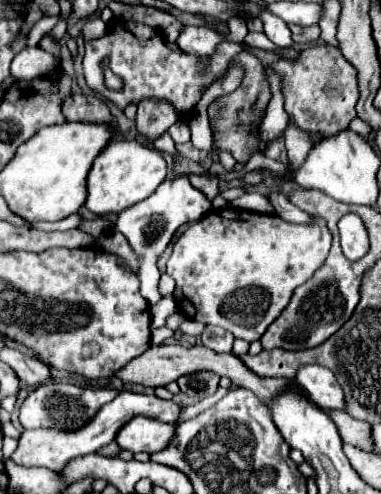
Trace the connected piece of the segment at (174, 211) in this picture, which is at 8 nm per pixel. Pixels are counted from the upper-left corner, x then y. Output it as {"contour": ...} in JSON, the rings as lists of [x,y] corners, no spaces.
{"contour":[[[176,177],[176,179],[166,179],[148,199],[140,201],[138,205],[132,205],[130,209],[126,209],[118,215],[116,231],[120,231],[128,239],[128,243],[132,245],[132,249],[138,255],[142,255],[142,265],[138,271],[140,293],[150,305],[156,305],[162,299],[162,295],[158,291],[158,279],[160,279],[160,271],[156,267],[158,255],[166,249],[166,245],[170,243],[172,235],[176,233],[176,229],[180,225],[184,225],[188,221],[198,221],[210,211],[212,211],[210,199],[202,191],[192,187],[188,177]]]}

